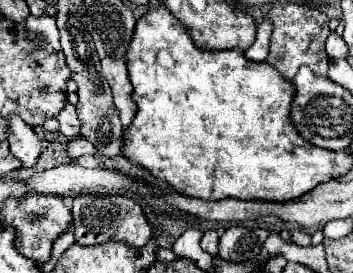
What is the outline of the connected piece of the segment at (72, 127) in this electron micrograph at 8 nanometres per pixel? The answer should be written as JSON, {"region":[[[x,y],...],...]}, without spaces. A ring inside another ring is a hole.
{"region":[[[66,104],[66,108],[60,112],[58,116],[60,122],[60,132],[68,138],[68,140],[76,140],[80,138],[80,120],[76,116],[76,108]]]}

